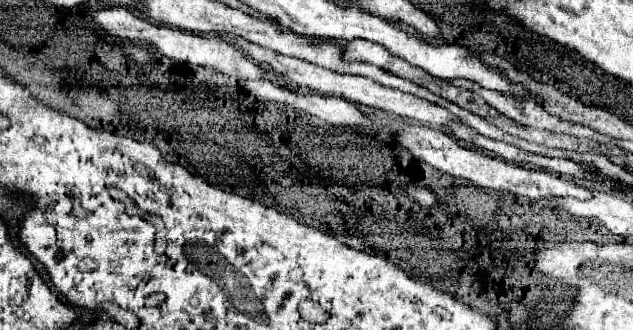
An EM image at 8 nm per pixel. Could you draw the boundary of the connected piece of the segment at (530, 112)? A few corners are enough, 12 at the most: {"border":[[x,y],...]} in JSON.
{"border":[[465,80],[451,84],[477,92],[497,112],[523,126],[575,136],[581,124],[549,114],[541,104],[505,100]]}

